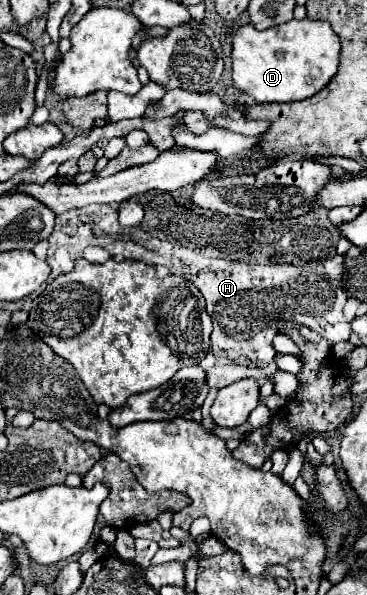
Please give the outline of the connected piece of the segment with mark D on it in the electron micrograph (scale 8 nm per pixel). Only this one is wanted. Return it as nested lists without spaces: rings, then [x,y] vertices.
[[[308,17],[300,21],[292,19],[266,31],[258,31],[252,25],[244,25],[234,35],[232,79],[242,93],[248,93],[258,103],[286,103],[308,99],[330,83],[330,79],[338,71],[338,65],[340,65],[340,37],[332,31],[328,21],[312,21]]]

